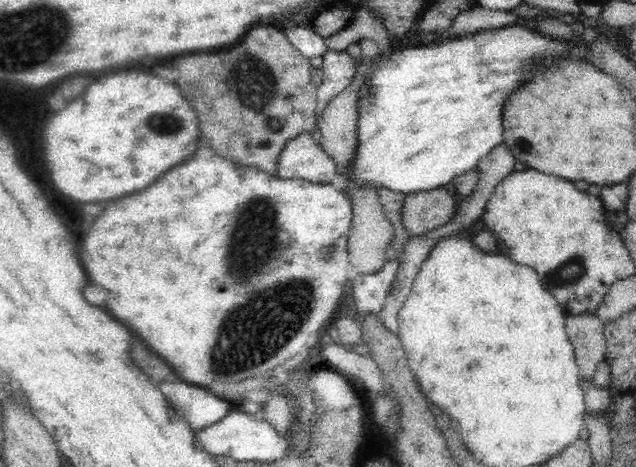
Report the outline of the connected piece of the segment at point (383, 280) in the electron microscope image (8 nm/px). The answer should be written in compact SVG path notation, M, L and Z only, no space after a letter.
M387 260L374 273L359 273L351 281L351 296L353 296L355 312L360 320L369 318L369 316L378 316L381 312L390 288L393 286L397 269L397 260Z

